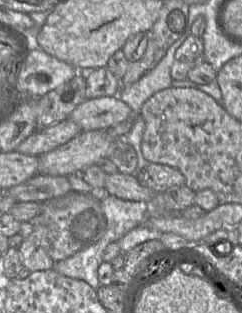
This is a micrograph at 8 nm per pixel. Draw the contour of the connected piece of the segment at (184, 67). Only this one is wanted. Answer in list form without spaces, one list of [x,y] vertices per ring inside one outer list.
[[[190,34],[174,55],[170,68],[173,80],[183,81],[188,79],[188,72],[204,60],[204,45],[200,37]]]

